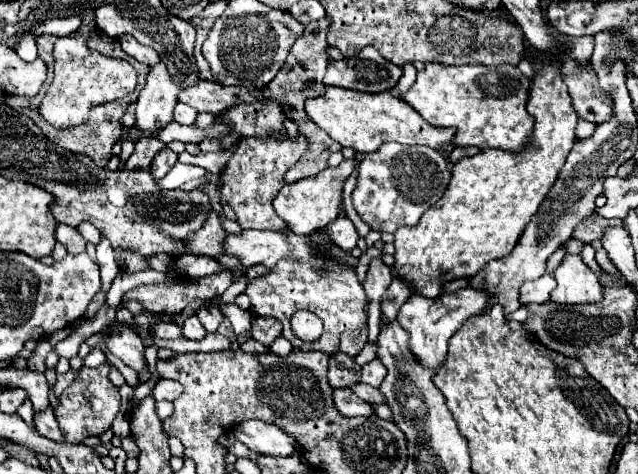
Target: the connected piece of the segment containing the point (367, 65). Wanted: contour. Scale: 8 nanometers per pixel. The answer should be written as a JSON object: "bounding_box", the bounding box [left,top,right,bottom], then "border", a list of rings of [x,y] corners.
{"bounding_box":[324,47,402,93],"border":[[[364,47],[356,57],[328,63],[324,83],[354,91],[380,93],[392,89],[402,75],[402,67],[386,61],[374,47]]]}

